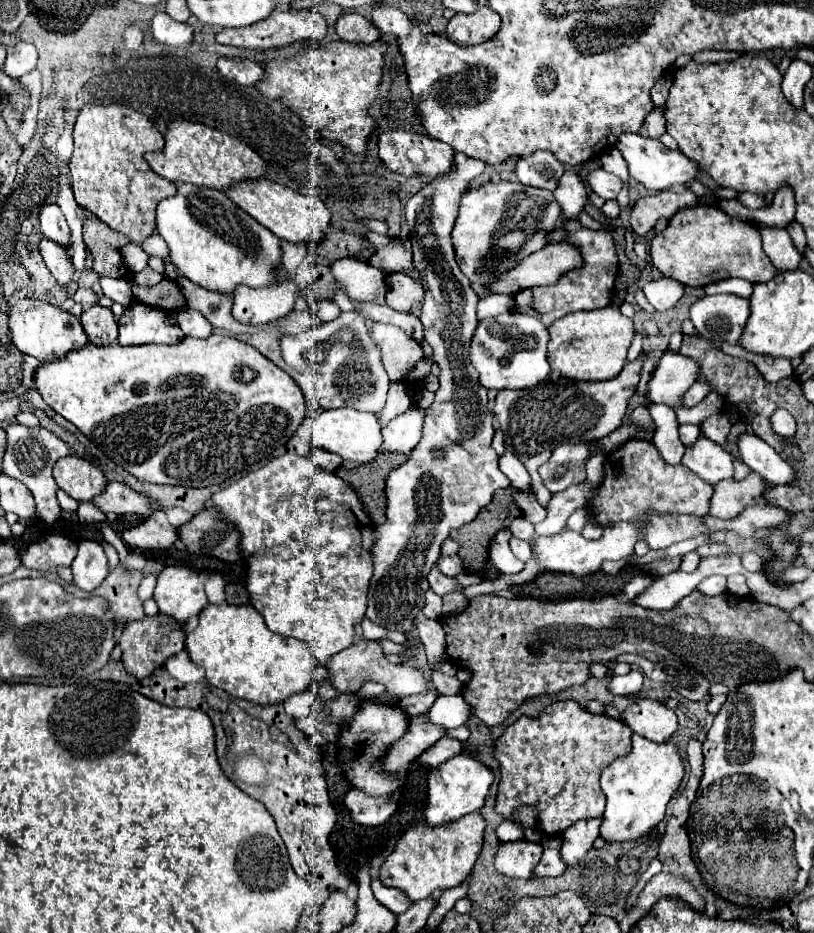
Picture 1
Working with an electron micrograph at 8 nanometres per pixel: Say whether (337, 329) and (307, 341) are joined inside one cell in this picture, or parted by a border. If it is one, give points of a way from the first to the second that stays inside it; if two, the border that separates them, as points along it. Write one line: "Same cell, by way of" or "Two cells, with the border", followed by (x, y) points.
Same cell, by way of (320, 334)

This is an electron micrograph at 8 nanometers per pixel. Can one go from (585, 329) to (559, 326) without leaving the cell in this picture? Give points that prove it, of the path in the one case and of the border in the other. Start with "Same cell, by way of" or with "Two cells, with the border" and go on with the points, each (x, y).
Same cell, by way of (572, 326)

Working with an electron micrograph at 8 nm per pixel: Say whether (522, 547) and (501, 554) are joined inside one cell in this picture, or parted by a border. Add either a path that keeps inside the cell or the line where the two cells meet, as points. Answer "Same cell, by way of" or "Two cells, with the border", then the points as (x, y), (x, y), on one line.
Two cells, with the border (511, 535), (509, 541), (510, 550), (512, 550), (513, 555), (516, 556), (517, 560), (521, 560), (523, 563), (525, 563)

